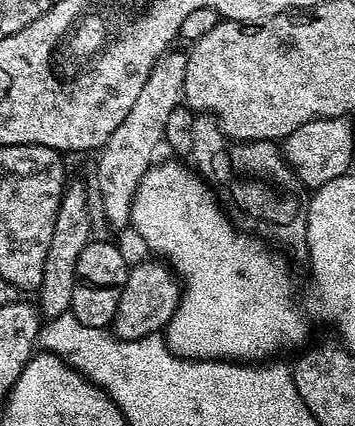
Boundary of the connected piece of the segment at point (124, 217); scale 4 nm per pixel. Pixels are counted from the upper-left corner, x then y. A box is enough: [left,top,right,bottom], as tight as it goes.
[96,49,187,227]

